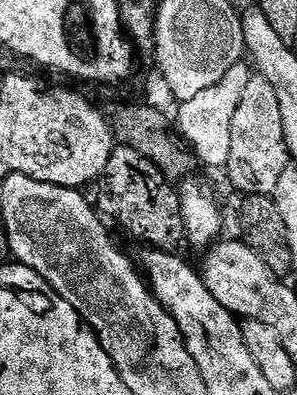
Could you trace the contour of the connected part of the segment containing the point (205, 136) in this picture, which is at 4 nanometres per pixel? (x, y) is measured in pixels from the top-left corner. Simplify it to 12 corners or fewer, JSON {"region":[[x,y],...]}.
{"region":[[231,66],[180,102],[175,124],[198,161],[224,169],[251,75]]}

